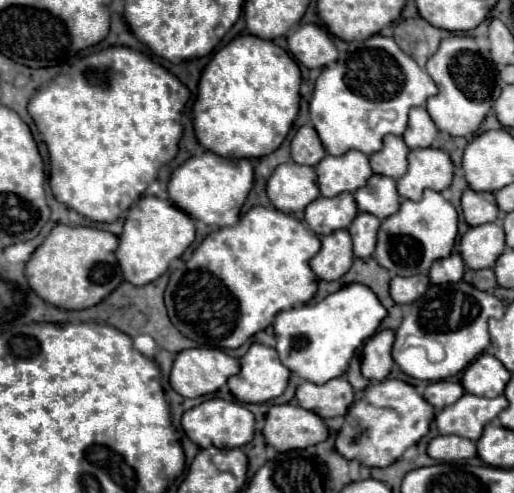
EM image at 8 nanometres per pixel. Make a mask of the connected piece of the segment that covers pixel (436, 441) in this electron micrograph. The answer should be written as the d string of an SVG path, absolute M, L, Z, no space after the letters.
M438 435L428 443L428 455L438 461L458 461L476 457L476 443L460 435Z

